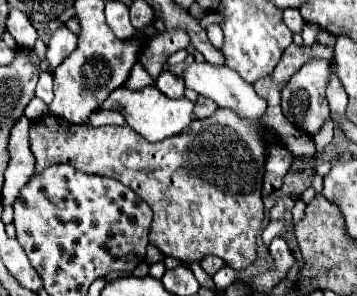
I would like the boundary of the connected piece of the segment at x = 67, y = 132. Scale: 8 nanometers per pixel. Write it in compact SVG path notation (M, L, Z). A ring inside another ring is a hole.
M313 43L313 47L299 47L289 45L275 67L275 71L269 77L263 77L261 81L253 83L253 89L259 97L267 101L267 109L263 117L257 121L243 119L241 115L233 113L233 109L219 107L211 117L195 121L199 123L199 129L185 129L183 133L163 139L159 143L149 143L141 135L137 135L129 127L81 127L75 123L69 123L61 117L53 115L41 115L31 121L31 151L37 159L35 169L43 171L49 165L55 163L69 163L79 171L85 173L97 173L105 177L119 179L123 185L133 189L149 207L153 209L153 225L149 231L149 241L167 257L179 259L181 263L193 263L201 261L205 255L217 255L221 257L229 267L243 269L251 265L257 257L257 245L255 237L259 231L259 225L263 221L263 175L265 175L265 137L273 137L275 141L281 141L293 157L307 155L311 157L315 153L315 143L305 137L305 133L299 133L281 113L281 89L287 85L289 77L311 57L319 59L331 59L333 47L323 47L319 43Z

